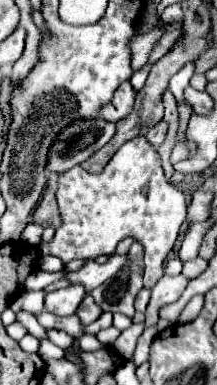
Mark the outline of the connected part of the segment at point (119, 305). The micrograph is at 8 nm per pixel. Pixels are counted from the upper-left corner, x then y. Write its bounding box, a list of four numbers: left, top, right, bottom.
[91,242,143,316]

